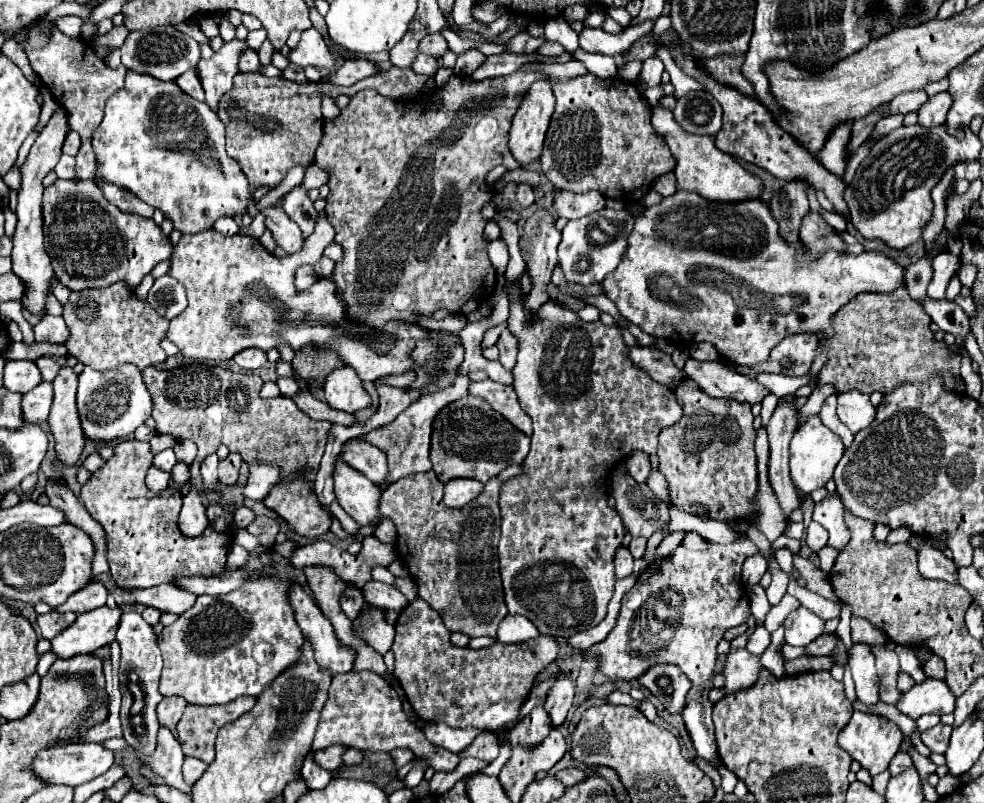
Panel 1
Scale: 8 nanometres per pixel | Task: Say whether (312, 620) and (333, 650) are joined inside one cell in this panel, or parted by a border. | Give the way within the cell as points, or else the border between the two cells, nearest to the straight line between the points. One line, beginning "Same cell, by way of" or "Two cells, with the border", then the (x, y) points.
Same cell, by way of (326, 645)

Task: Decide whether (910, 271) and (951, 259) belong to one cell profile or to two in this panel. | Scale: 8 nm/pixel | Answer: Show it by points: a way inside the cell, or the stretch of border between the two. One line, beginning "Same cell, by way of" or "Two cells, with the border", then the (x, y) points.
Two cells, with the border (926, 295), (934, 272), (933, 254)

